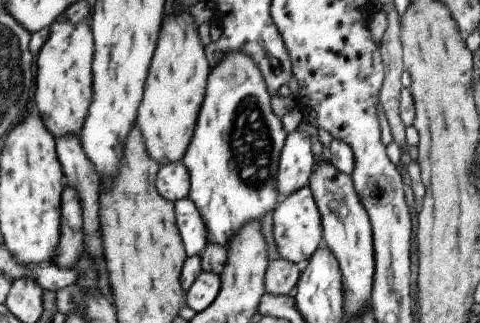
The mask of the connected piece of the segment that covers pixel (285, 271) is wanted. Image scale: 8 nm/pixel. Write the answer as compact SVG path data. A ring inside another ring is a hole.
M281 257L270 260L264 272L264 292L275 296L287 295L296 286L301 267Z

